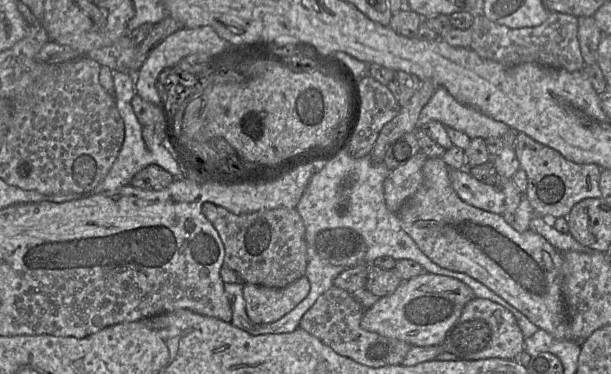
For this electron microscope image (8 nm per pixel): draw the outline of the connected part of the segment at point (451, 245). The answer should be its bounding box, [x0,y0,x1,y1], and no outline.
[397,157,571,340]

